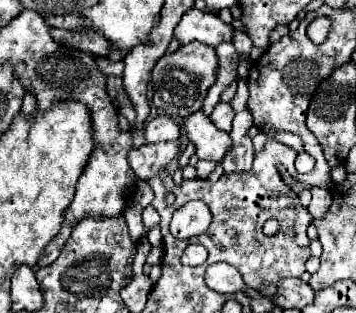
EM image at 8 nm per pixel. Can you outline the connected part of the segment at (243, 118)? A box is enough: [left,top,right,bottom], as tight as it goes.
[222,110,254,174]

